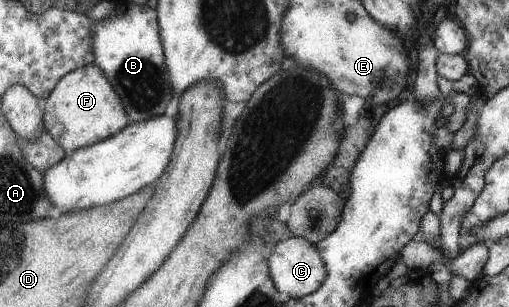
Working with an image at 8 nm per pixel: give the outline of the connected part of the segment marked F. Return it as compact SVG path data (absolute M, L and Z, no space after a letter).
M89 64L64 75L52 93L42 101L42 107L47 132L67 155L112 138L131 123L123 100L97 64Z

